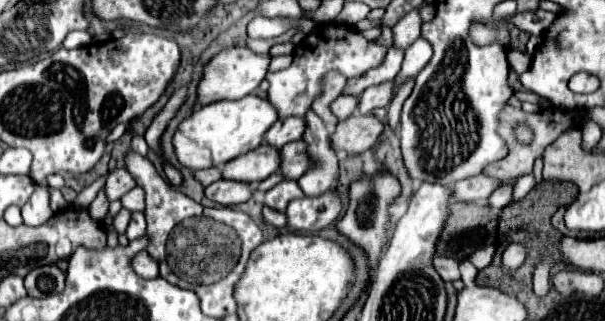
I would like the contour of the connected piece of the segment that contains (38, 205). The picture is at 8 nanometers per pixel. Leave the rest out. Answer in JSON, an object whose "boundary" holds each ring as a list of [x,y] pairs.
{"boundary":[[[37,184],[33,196],[21,208],[21,214],[23,214],[25,224],[29,224],[29,226],[41,226],[41,224],[45,224],[53,216],[51,208],[49,208],[49,188]]]}

